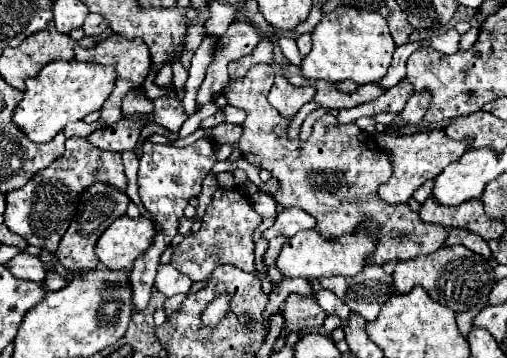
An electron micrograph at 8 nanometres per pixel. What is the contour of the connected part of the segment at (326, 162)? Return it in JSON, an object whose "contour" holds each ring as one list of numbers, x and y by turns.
{"contour":[[260,63,257,64,257,70,248,70,244,78,240,78,240,80,230,78,228,84,224,86,222,94,226,96,230,106,242,108,248,114,248,118,244,122,244,132,240,138,240,150,242,150,242,156,250,164,270,170,272,178,278,180,278,190,272,194,276,204,280,204,282,208,296,206,296,208,306,210,308,214,312,214,316,218,318,228,320,228,318,232,322,232,328,238,336,238,346,232,352,232,352,228,358,228,366,218,366,226,374,234,378,234,376,252,370,256,372,264,386,264,390,260,410,260,414,256,432,254,444,244,444,240,448,238,448,232,450,232,448,228,440,228,436,224,424,224,424,220,420,220,418,212,406,208,404,204,390,206,388,202,380,200,378,186,388,182,388,178,392,176,392,164,390,164,388,156,378,148,372,134,366,134,354,122,340,124,332,114,324,114,322,118,318,118,314,122,312,134,306,142,292,142,292,140,288,140,288,126,290,126,292,118,280,116,276,112,276,108,272,108,268,104,268,92,272,88,272,84,274,84,272,66]]}

